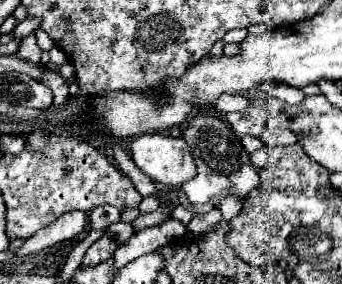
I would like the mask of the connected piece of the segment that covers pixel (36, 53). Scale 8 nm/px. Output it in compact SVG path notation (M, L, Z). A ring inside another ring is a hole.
M29 35L29 37L25 37L25 39L23 39L23 43L21 43L21 47L19 47L19 53L17 53L17 55L19 55L19 57L23 57L23 59L29 59L29 61L33 61L33 63L39 63L41 49L39 49L39 45L37 45L35 35Z

